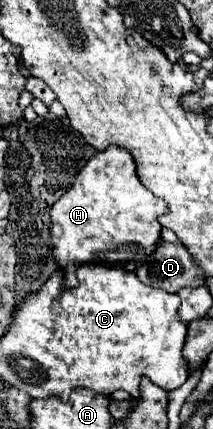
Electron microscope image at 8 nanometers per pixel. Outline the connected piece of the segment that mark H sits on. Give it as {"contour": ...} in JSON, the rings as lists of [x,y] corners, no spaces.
{"contour":[[[108,147],[102,153],[94,153],[92,159],[78,171],[72,187],[52,205],[50,209],[50,237],[54,245],[54,259],[60,271],[64,271],[64,289],[72,289],[78,285],[76,269],[84,263],[104,265],[104,267],[122,267],[122,269],[136,269],[148,259],[148,253],[152,253],[152,245],[160,241],[160,225],[158,217],[166,213],[164,201],[154,197],[152,191],[144,189],[140,185],[140,179],[136,177],[136,165],[128,151],[120,147]]]}

